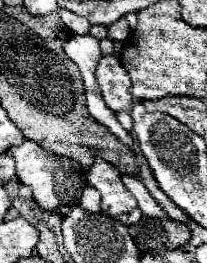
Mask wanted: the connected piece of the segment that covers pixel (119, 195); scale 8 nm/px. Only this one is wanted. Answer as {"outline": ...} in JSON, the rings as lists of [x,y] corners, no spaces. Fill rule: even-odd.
{"outline":[[[95,159],[93,167],[87,173],[87,181],[101,193],[101,209],[105,215],[117,217],[137,207],[137,201],[125,189],[119,171],[113,169],[113,165],[109,165],[107,161]]]}

